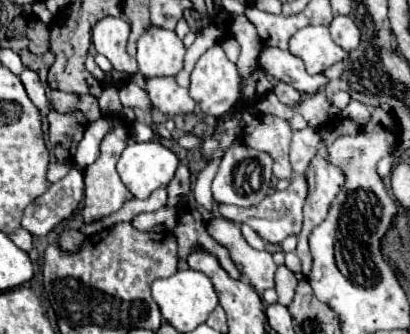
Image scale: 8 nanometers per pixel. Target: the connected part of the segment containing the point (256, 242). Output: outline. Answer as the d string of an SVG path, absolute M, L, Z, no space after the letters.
M240 224L240 230L242 230L242 234L244 234L244 238L246 238L246 242L252 246L252 248L256 248L256 250L262 250L264 246L266 246L266 242L250 228L250 226L246 226L246 224Z

